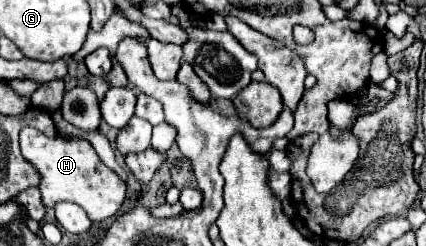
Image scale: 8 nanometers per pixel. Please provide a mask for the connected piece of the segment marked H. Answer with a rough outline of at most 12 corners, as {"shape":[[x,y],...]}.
{"shape":[[25,126],[21,154],[47,208],[75,202],[93,222],[127,188],[87,140]]}

